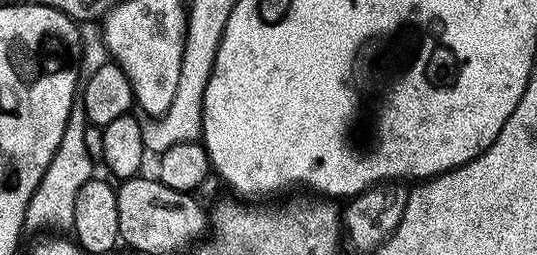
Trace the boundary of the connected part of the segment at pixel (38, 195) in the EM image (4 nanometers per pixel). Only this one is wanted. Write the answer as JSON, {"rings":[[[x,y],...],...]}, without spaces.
{"rings":[[[78,97],[70,105],[70,117],[66,117],[66,129],[62,129],[62,141],[58,141],[58,149],[50,165],[42,173],[42,181],[38,181],[38,189],[34,189],[30,197],[24,214],[25,228],[53,227],[56,230],[53,232],[56,233],[72,231],[74,201],[77,198],[78,189],[94,177],[94,171],[92,171],[94,159],[86,149],[86,129],[89,125],[83,98]]]}

